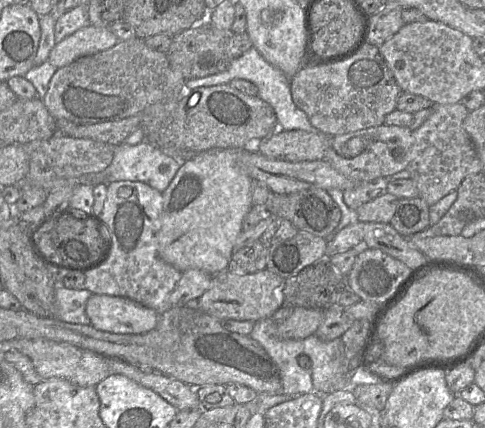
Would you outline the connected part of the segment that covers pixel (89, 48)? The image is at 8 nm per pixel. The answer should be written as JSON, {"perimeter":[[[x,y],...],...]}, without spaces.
{"perimeter":[[[89,25],[56,43],[47,61],[58,69],[81,57],[107,50],[118,41],[117,36],[110,30],[109,26]]]}

